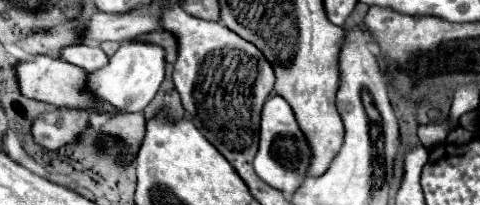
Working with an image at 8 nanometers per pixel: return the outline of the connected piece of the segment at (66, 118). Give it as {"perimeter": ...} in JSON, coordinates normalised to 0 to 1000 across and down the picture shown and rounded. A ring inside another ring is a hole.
{"perimeter":[[[125,532],[92,551],[67,610],[71,678],[96,727],[121,727],[154,698],[188,600],[188,561],[192,541],[175,532]]]}

